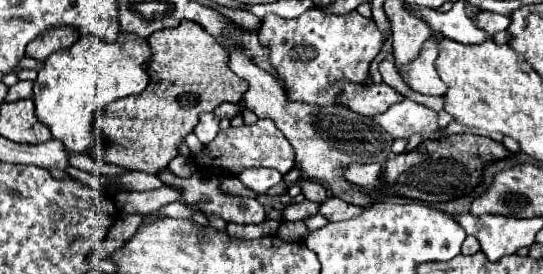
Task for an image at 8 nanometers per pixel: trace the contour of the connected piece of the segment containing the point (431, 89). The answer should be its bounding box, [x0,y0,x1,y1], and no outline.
[404,38,446,96]

